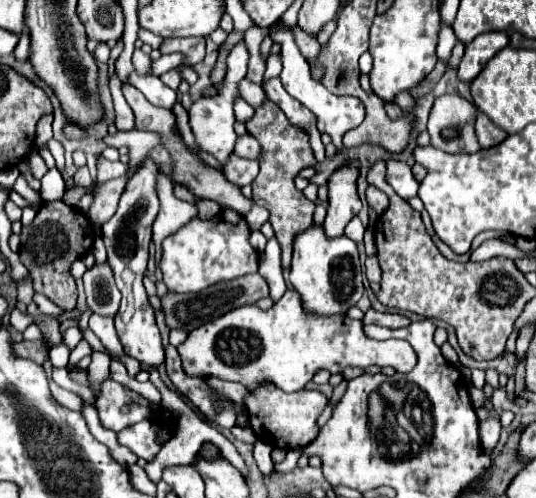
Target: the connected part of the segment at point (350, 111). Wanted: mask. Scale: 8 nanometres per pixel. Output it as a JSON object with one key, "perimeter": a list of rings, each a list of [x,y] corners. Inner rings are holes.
{"perimeter":[[[290,29],[272,31],[272,33],[270,33],[270,39],[272,39],[274,43],[280,43],[280,45],[282,45],[280,55],[282,55],[282,65],[284,65],[284,69],[282,69],[282,73],[280,73],[280,81],[282,81],[282,85],[284,85],[284,89],[316,115],[320,133],[328,133],[328,135],[332,137],[332,143],[336,145],[336,149],[342,151],[342,135],[344,135],[346,129],[352,129],[354,125],[362,123],[362,119],[364,119],[364,105],[362,105],[356,97],[336,97],[336,95],[332,95],[322,83],[312,81],[312,77],[310,77],[310,65],[308,65],[306,59],[302,57],[302,53],[300,53],[300,49],[298,49],[298,45],[296,45],[294,35],[292,35]]]}

